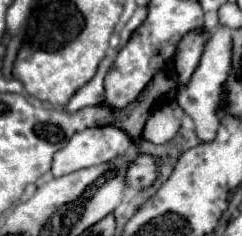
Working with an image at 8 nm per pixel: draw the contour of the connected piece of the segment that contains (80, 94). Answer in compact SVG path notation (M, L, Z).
M110 50L108 56L100 62L96 76L94 76L88 84L84 84L84 86L70 98L66 110L76 112L76 110L80 110L80 108L96 106L96 104L104 102L104 76L106 76L106 72L108 72L110 66L112 66L114 56L116 56L116 50Z

